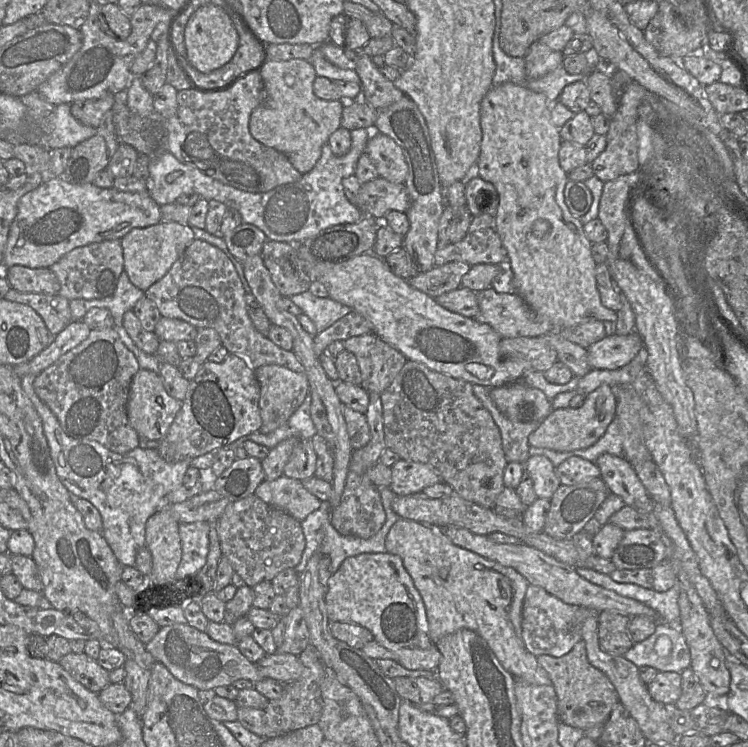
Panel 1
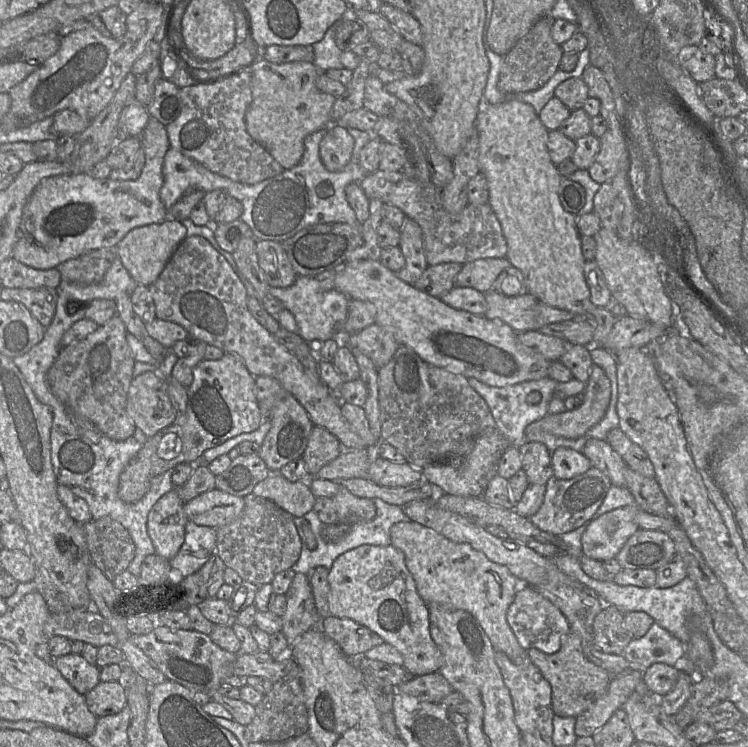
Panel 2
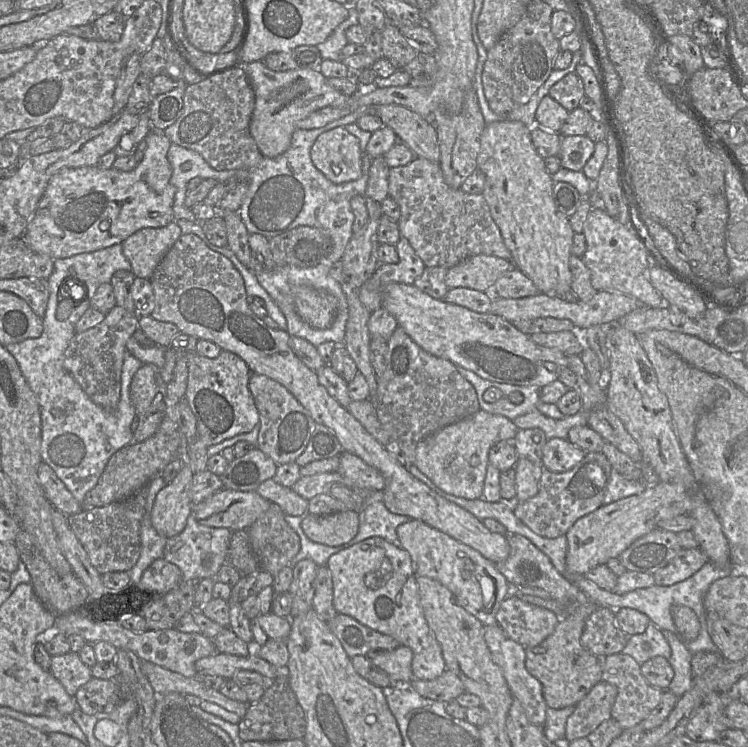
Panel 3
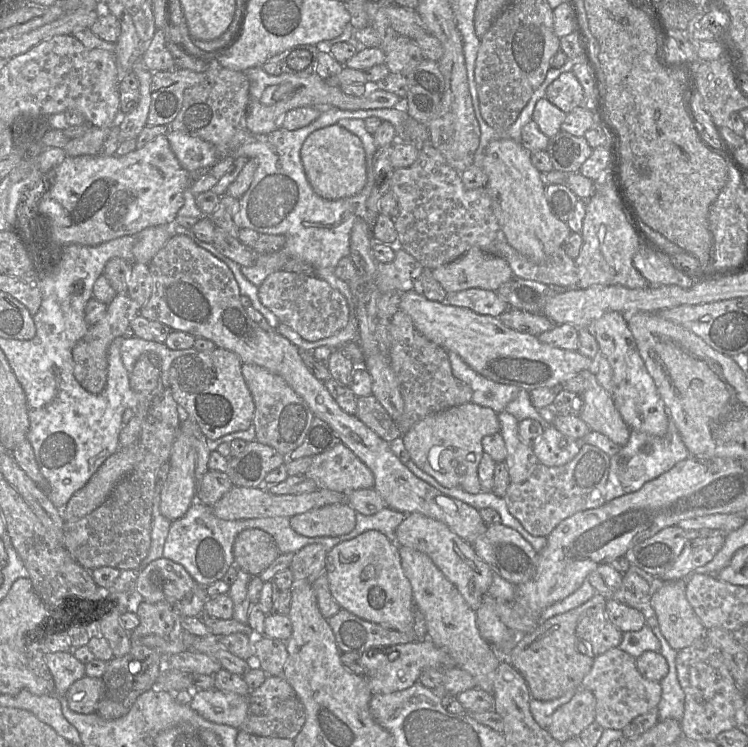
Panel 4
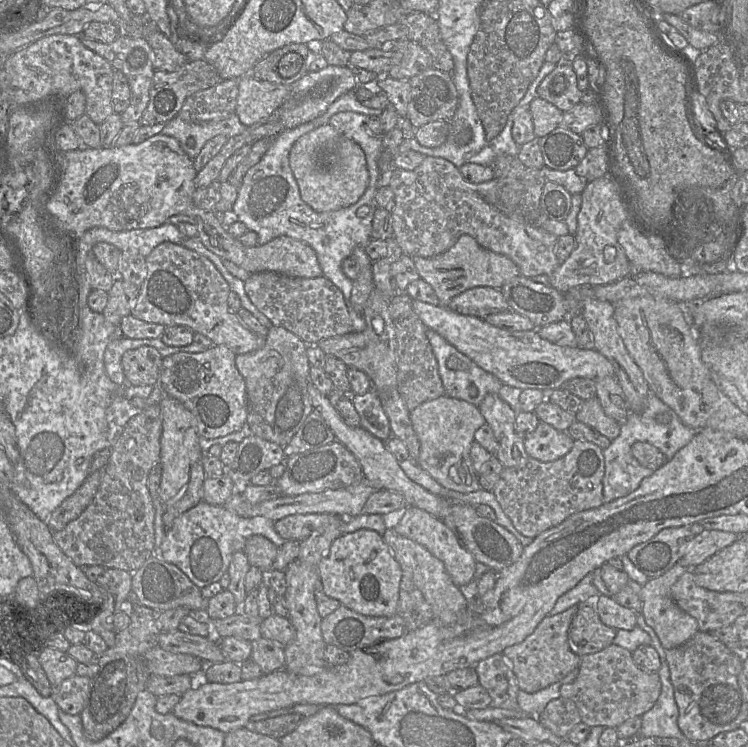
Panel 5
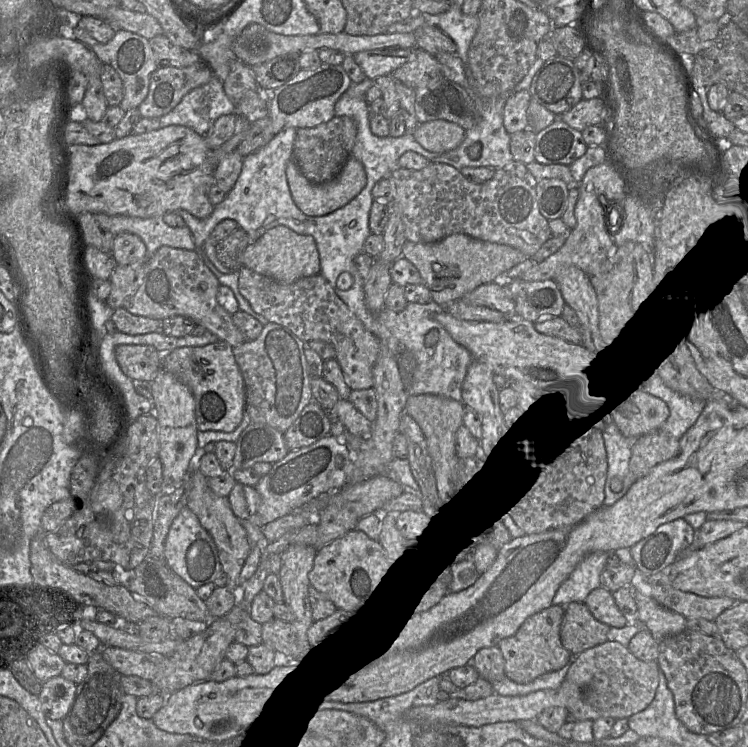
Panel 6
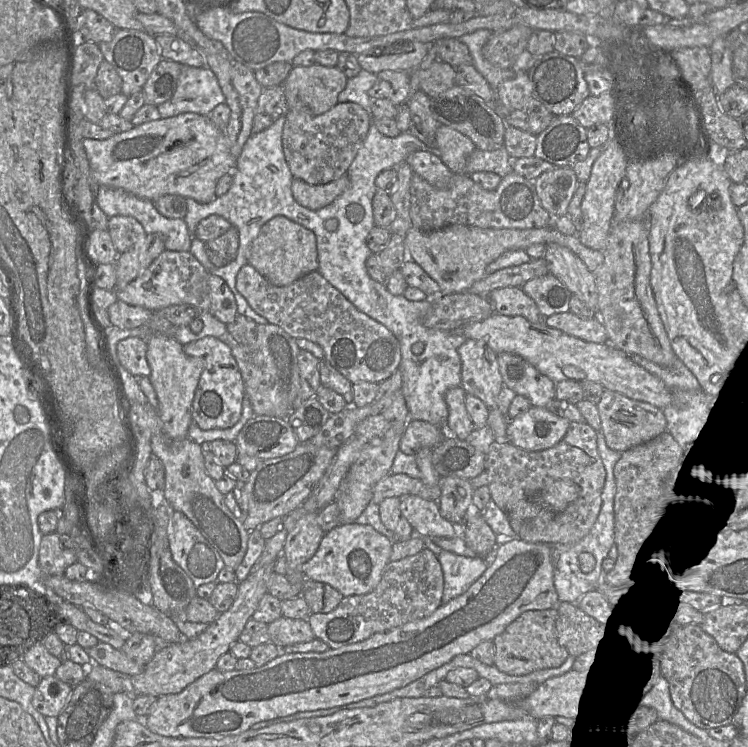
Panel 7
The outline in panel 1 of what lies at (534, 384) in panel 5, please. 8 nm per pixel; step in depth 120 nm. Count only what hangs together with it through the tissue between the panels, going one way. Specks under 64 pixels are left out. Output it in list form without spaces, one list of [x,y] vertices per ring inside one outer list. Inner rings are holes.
[[[364,253],[337,264],[311,264],[309,261],[298,257],[298,266],[312,279],[320,281],[326,287],[329,294],[328,297],[360,313],[371,323],[373,333],[375,333],[384,342],[400,351],[408,360],[420,362],[433,371],[451,376],[456,379],[464,380],[471,384],[482,385],[487,388],[495,388],[520,381],[524,377],[525,373],[528,371],[533,371],[528,370],[528,365],[526,363],[512,360],[511,358],[507,358],[500,353],[499,343],[502,340],[502,337],[491,326],[486,323],[479,322],[475,318],[468,318],[445,309],[439,305],[434,298],[413,288],[408,284],[407,280],[395,275],[385,263],[384,259],[379,258],[373,253]]]

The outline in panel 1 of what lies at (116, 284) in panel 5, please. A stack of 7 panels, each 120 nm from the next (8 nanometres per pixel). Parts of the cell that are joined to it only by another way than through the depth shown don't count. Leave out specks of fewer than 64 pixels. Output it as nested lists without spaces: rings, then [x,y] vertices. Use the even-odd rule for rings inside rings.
[[[116,327],[96,329],[91,330],[88,338],[37,375],[34,390],[69,437],[97,441],[112,452],[125,454],[139,447],[140,437],[127,417],[127,403],[132,379],[140,369],[135,355],[121,341]]]

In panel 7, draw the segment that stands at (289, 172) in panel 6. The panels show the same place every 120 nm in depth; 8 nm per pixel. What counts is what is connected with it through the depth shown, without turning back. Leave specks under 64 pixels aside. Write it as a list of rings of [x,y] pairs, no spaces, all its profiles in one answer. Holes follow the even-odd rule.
[[[342,175],[339,179],[324,185],[311,185],[294,178],[292,194],[296,202],[310,210],[319,210],[332,203],[349,186],[349,178]]]

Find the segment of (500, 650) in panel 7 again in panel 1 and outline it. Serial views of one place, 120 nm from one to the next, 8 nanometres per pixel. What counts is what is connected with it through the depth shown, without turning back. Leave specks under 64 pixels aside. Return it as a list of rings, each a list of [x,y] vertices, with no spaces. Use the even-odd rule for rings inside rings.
[[[583,640],[576,643],[570,652],[561,657],[540,655],[537,656],[537,661],[548,673],[555,689],[561,722],[581,730],[604,725],[619,703],[619,696],[608,677],[588,661]]]

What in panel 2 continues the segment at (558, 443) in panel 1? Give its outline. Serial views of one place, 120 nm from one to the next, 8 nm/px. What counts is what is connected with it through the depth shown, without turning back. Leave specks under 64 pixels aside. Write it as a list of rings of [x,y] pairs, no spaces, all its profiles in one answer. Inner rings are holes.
[[[597,365],[591,367],[580,406],[558,414],[547,414],[526,426],[525,434],[546,432],[558,437],[577,439],[598,424],[606,414],[611,400],[611,384]]]

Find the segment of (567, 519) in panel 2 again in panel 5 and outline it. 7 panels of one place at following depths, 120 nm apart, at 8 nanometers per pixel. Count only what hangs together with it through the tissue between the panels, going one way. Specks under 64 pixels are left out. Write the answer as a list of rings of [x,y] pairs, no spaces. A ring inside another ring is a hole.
[[[574,440],[572,449],[558,460],[541,462],[528,457],[516,467],[504,467],[492,492],[514,527],[533,539],[575,513],[601,506],[604,473],[603,449]]]

